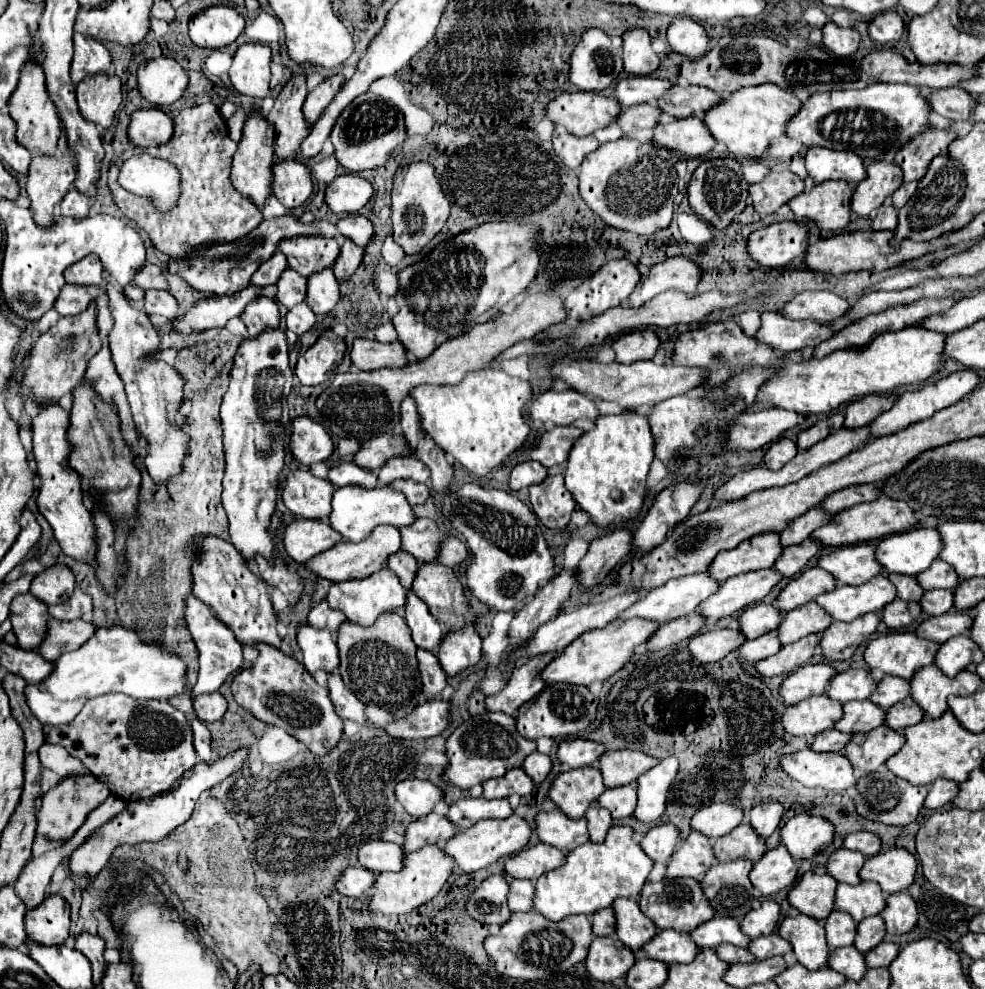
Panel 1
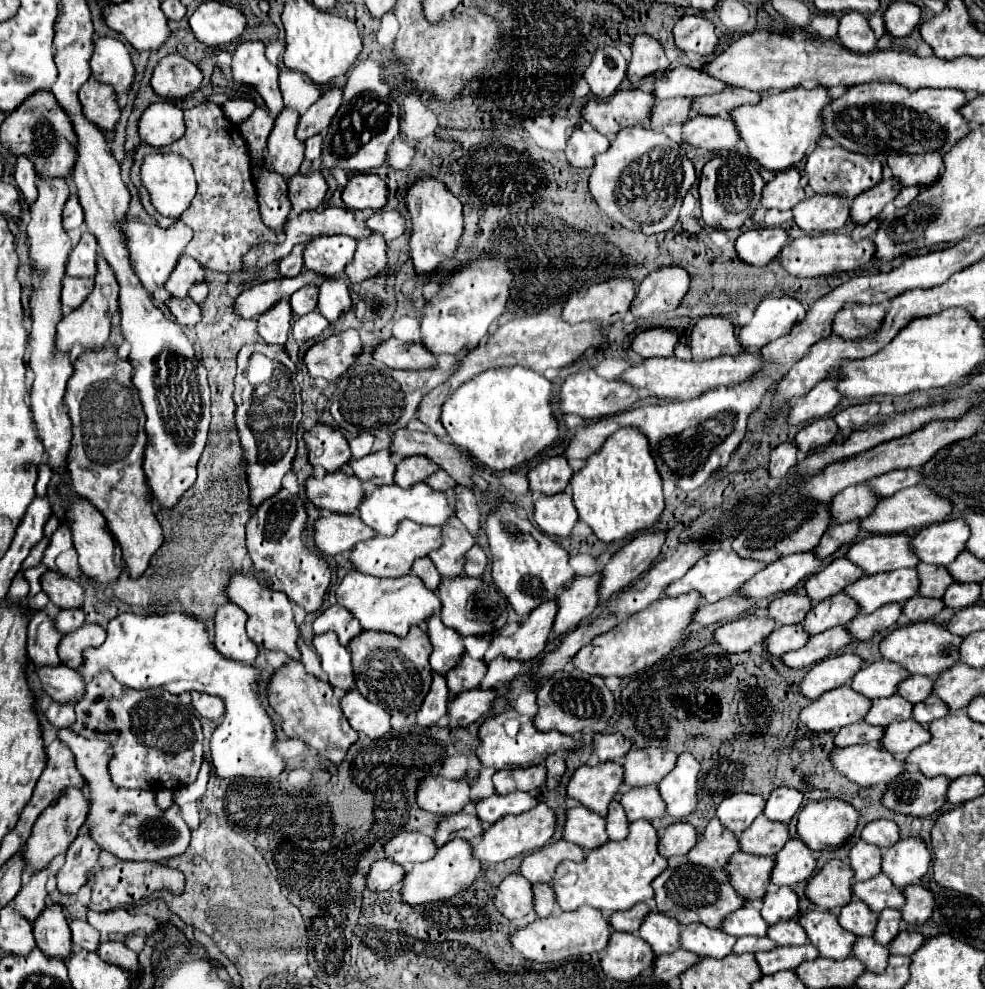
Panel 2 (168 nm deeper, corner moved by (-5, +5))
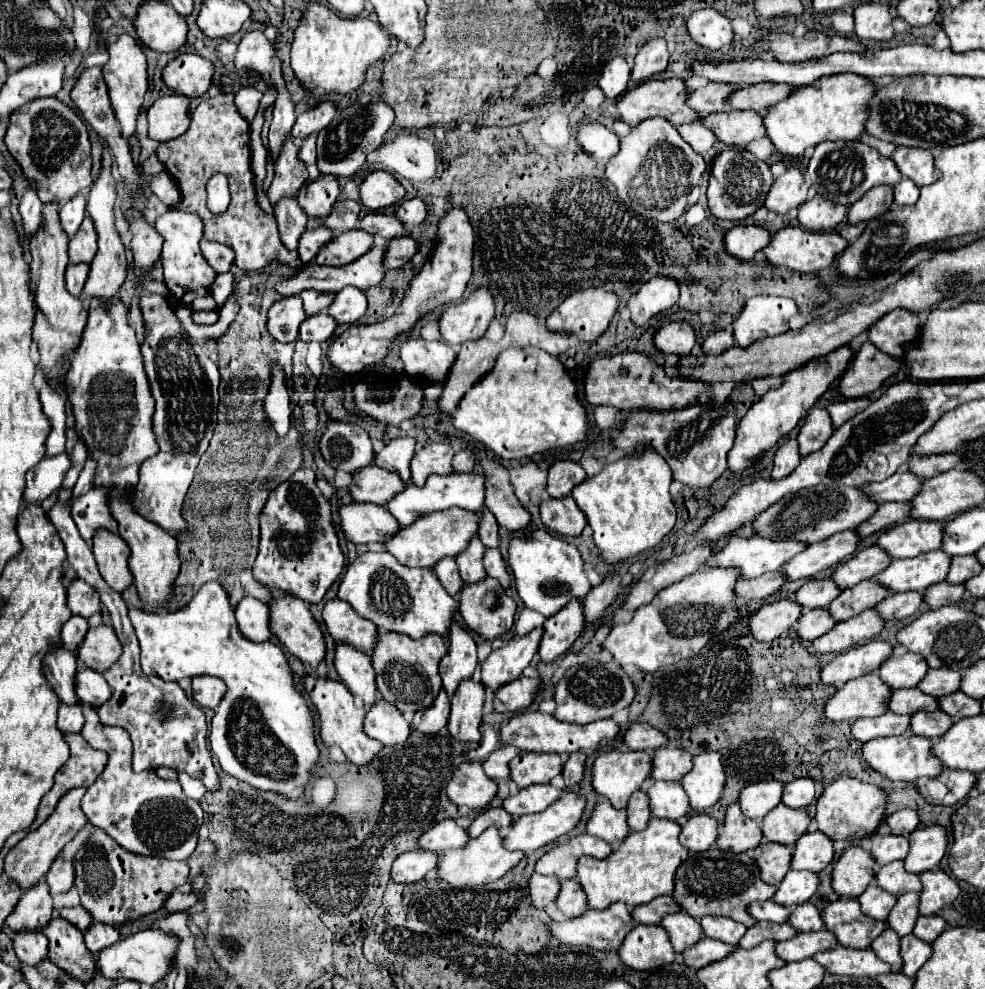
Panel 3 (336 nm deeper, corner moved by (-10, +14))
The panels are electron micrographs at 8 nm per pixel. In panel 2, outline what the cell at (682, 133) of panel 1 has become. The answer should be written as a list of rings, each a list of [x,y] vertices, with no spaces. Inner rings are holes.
[[[719,116],[689,118],[681,126],[681,136],[691,148],[703,148],[709,152],[732,151],[739,142],[733,122]]]

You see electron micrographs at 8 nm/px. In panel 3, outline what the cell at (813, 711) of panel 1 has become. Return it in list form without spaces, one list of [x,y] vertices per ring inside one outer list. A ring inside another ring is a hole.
[[[868,673],[844,683],[826,705],[830,721],[856,721],[860,717],[880,717],[888,711],[892,689],[878,673]]]

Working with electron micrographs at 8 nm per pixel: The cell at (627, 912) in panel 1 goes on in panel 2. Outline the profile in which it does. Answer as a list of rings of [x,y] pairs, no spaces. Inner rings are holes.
[[[649,912],[639,928],[639,938],[643,938],[659,956],[679,948],[679,930],[681,926],[673,918],[659,912]]]

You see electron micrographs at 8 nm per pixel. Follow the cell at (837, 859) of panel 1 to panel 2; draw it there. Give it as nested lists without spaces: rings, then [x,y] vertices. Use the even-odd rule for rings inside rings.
[[[857,840],[849,850],[849,866],[855,872],[855,880],[869,880],[881,872],[881,848]]]

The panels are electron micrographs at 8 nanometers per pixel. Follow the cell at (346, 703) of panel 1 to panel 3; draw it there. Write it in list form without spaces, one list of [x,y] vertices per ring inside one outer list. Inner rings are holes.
[[[378,701],[366,713],[364,731],[386,747],[402,747],[410,737],[410,723],[394,705]]]

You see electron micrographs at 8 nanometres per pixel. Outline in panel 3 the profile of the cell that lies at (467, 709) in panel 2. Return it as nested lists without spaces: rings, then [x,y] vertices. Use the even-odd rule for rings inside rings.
[[[520,677],[494,695],[494,709],[500,713],[508,711],[524,711],[532,705],[534,697],[538,697],[542,691],[542,679],[528,679]]]

